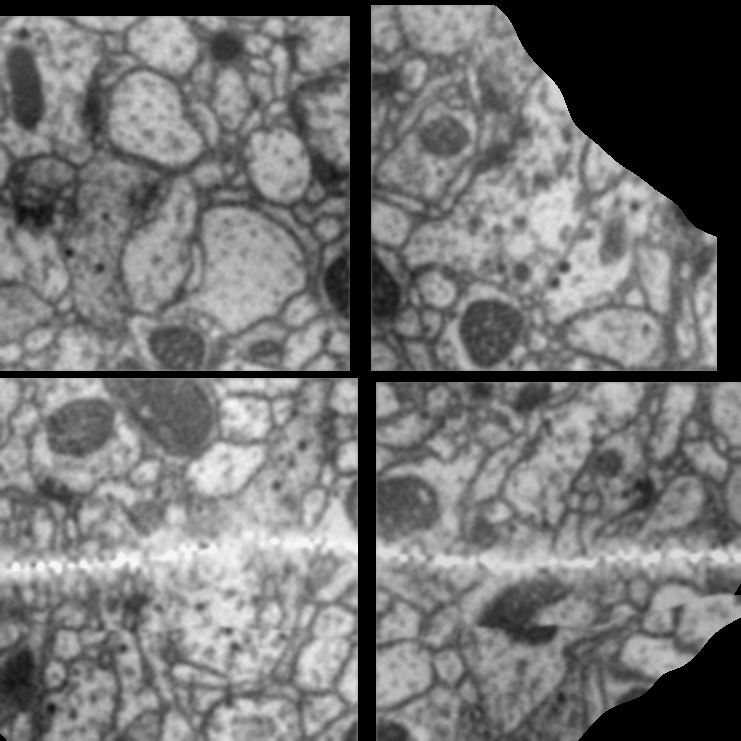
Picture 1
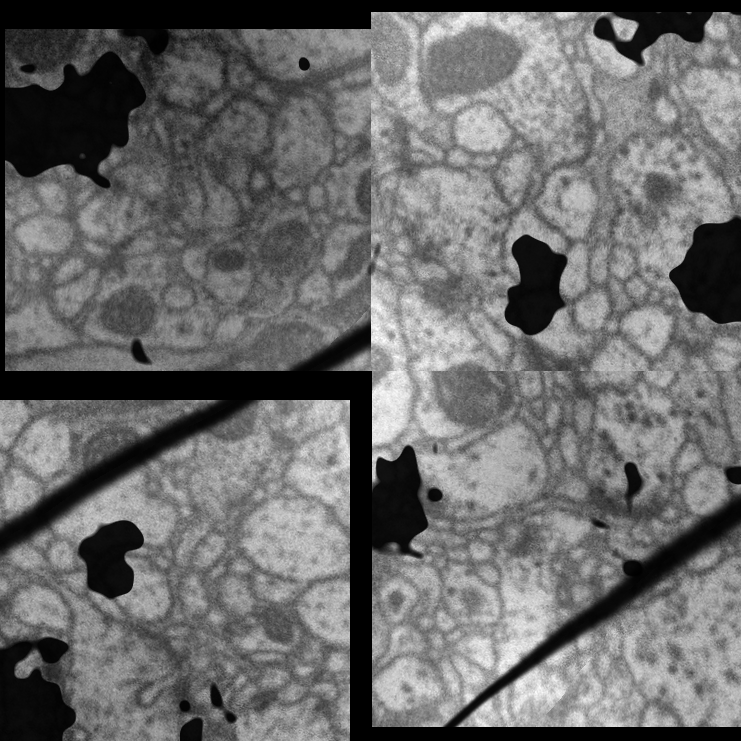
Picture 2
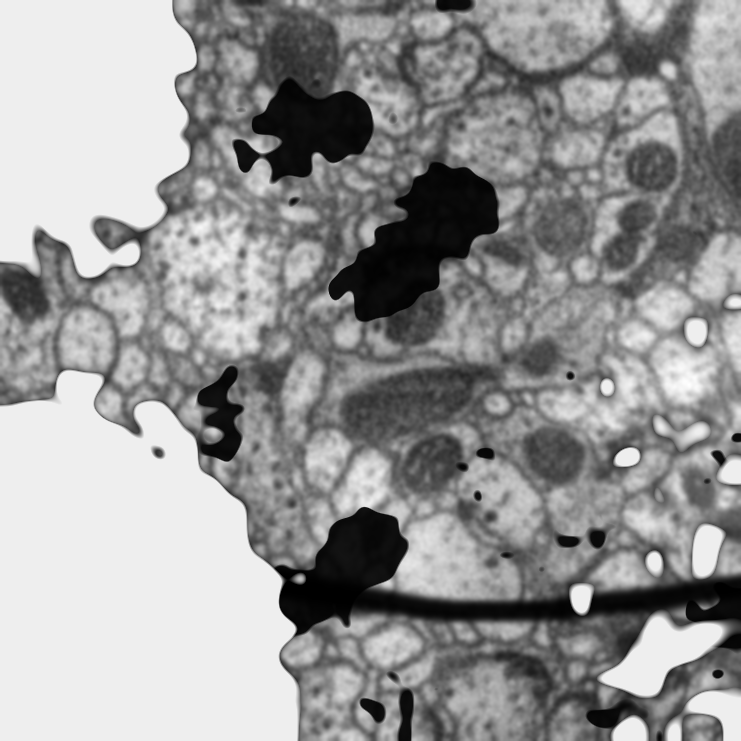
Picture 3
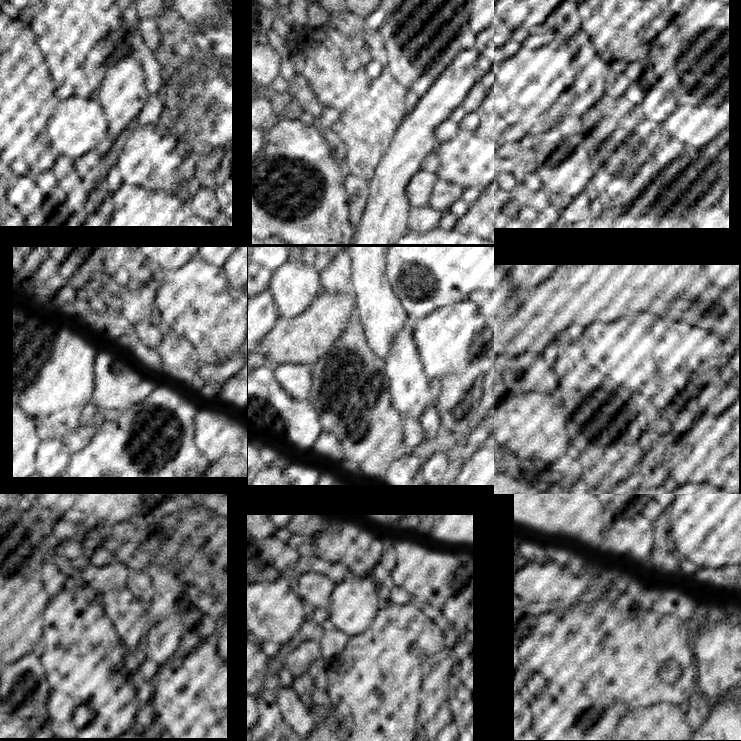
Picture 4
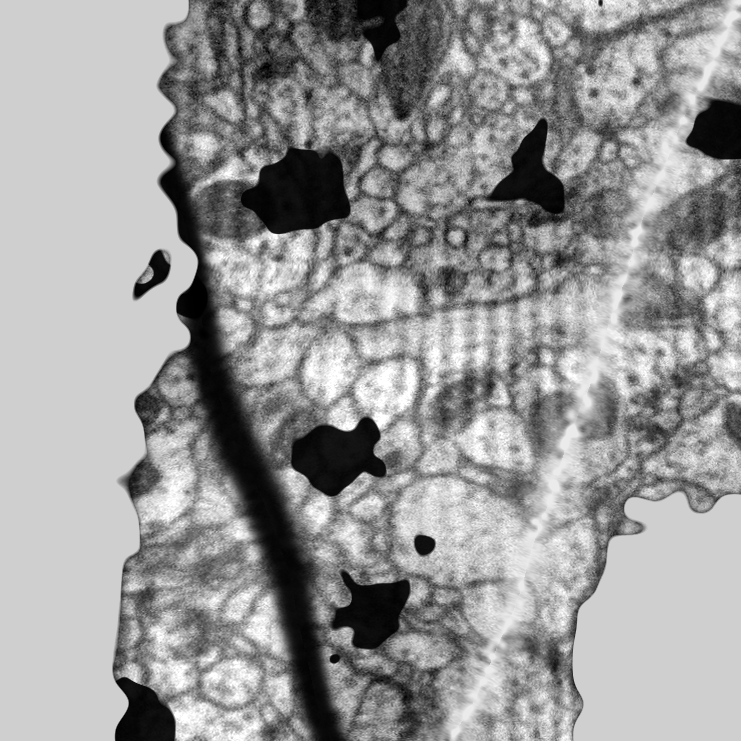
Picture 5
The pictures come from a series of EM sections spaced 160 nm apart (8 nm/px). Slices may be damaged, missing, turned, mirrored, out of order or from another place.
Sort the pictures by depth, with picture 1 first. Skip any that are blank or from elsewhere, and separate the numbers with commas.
1, 3, 2, 5, 4

